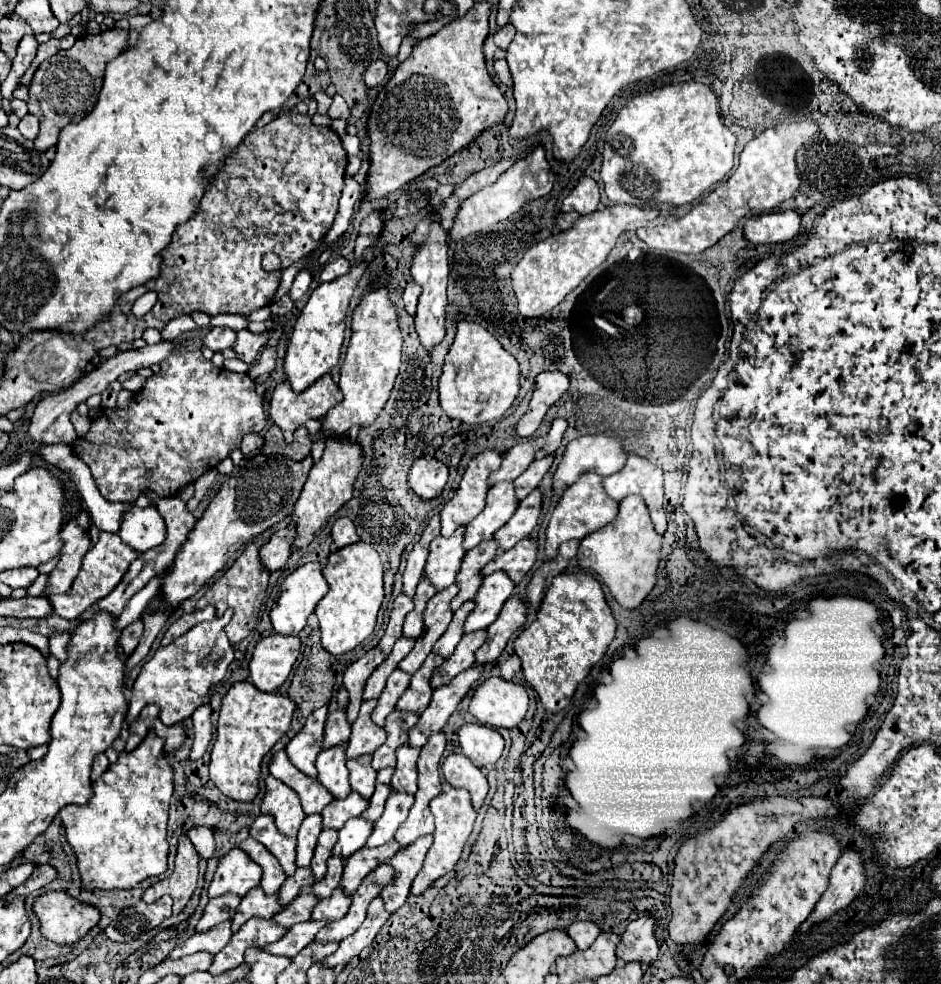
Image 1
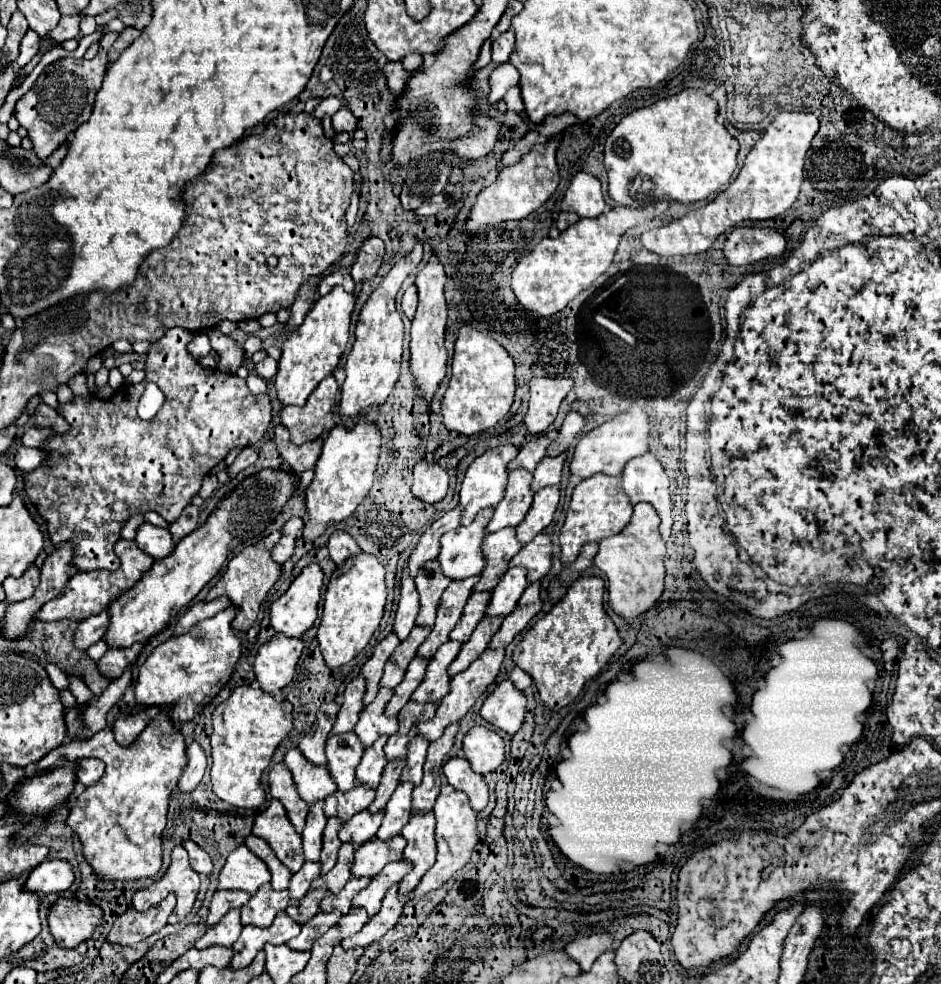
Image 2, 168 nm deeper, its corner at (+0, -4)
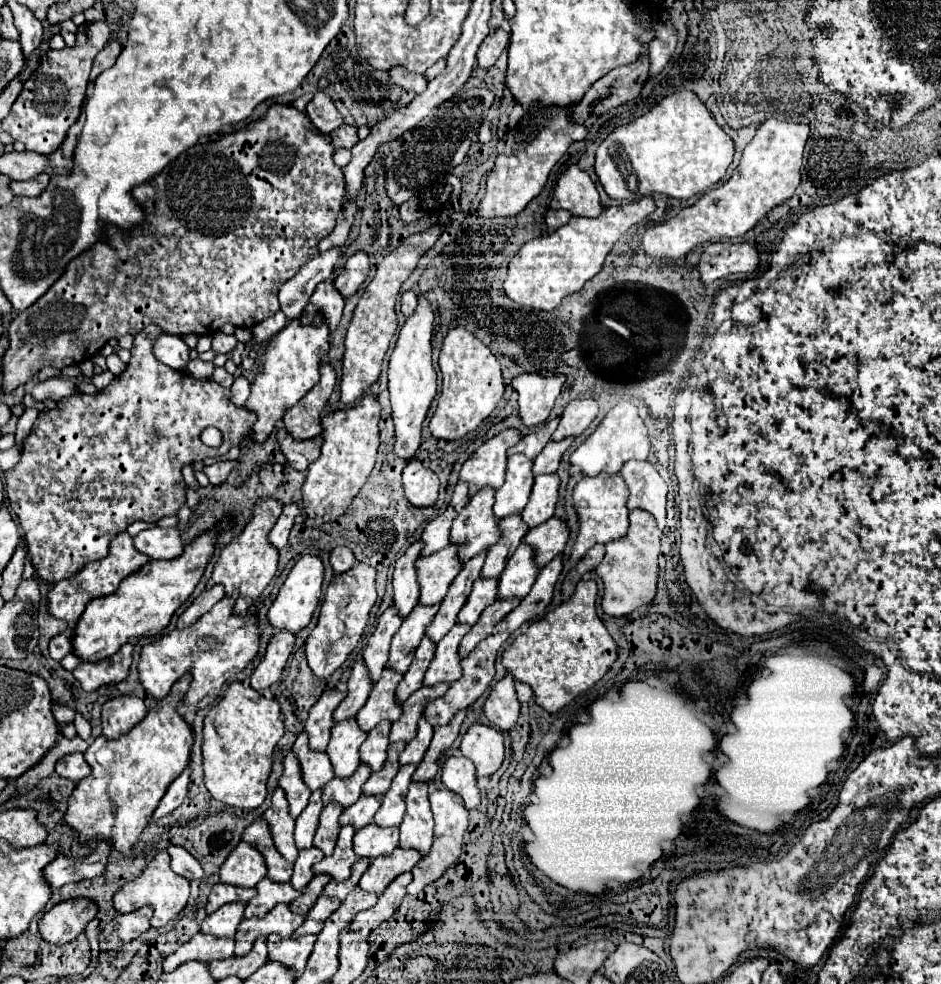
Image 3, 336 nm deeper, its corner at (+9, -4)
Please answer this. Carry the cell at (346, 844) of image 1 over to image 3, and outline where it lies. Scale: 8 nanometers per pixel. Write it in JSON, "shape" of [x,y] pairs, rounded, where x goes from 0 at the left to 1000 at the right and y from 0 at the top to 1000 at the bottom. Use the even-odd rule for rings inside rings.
{"shape":[[[385,807],[380,811],[378,817],[374,817],[372,821],[366,821],[363,829],[361,829],[361,837],[374,837],[378,843],[387,841],[389,837],[397,835],[397,827],[404,821],[404,811],[395,809],[395,807]]]}

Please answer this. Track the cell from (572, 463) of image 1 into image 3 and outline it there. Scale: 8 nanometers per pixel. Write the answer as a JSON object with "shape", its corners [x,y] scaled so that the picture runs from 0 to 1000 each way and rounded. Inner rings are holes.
{"shape":[[[659,409],[644,421],[638,433],[606,461],[606,470],[610,474],[616,474],[618,482],[623,484],[635,484],[638,480],[657,482],[667,467],[687,467],[689,459],[691,445],[682,425],[678,423],[678,415],[672,409]]]}

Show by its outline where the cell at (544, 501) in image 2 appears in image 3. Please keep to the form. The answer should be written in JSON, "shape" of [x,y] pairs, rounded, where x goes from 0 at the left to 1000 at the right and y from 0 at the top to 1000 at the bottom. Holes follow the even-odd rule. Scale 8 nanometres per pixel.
{"shape":[[[593,482],[570,484],[563,508],[561,508],[559,516],[555,518],[555,526],[563,537],[572,535],[589,524],[589,516],[593,510],[593,496],[595,496]]]}

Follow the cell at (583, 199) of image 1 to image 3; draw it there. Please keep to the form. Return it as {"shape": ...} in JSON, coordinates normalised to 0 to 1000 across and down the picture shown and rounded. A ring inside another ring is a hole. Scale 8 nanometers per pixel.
{"shape":[[[608,167],[593,181],[587,211],[597,211],[608,215],[610,220],[625,220],[625,222],[633,222],[640,215],[633,187],[612,167]]]}

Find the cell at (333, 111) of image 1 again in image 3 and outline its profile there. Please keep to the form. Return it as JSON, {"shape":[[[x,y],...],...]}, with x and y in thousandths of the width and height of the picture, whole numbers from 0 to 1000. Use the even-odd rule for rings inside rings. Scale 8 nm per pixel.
{"shape":[[[363,126],[359,132],[355,132],[351,136],[353,140],[353,146],[357,150],[368,150],[368,152],[374,152],[374,148],[380,144],[380,134],[378,134],[378,128],[370,128],[370,126]]]}

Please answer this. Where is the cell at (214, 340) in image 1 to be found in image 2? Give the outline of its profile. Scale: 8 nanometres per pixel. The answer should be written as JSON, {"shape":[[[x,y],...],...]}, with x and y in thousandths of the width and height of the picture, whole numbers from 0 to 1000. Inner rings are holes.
{"shape":[[[207,339],[207,343],[203,346],[201,350],[201,358],[207,362],[207,366],[220,362],[224,358],[224,348],[222,348],[222,341],[220,339]]]}

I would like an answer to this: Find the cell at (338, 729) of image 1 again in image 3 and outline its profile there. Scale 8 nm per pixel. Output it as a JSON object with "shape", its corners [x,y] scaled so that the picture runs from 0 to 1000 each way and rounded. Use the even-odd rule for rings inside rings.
{"shape":[[[378,673],[370,691],[370,707],[361,713],[361,717],[355,724],[357,734],[374,730],[380,726],[380,722],[389,715],[393,703],[395,703],[397,691],[391,685],[391,679],[387,673]]]}

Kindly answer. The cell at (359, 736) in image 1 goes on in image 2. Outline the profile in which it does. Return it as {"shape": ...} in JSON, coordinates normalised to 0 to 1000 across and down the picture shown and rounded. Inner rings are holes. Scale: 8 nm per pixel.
{"shape":[[[403,699],[401,709],[386,720],[382,734],[377,738],[377,746],[384,752],[386,760],[392,760],[403,748],[418,748],[422,744],[422,730],[411,730],[407,726],[409,715],[416,711],[418,701],[407,701]]]}

